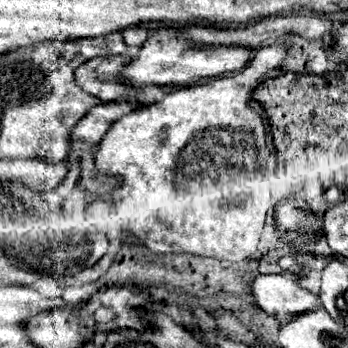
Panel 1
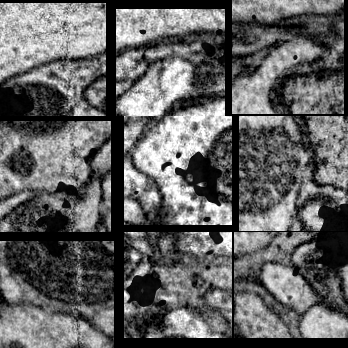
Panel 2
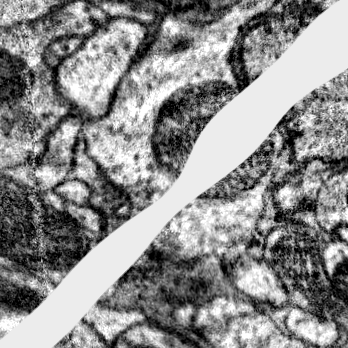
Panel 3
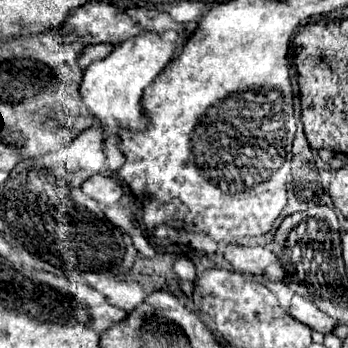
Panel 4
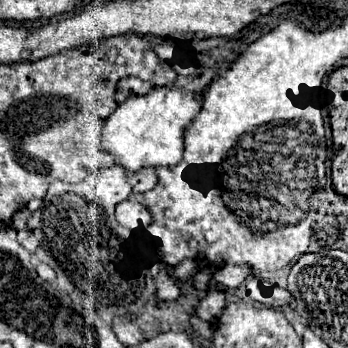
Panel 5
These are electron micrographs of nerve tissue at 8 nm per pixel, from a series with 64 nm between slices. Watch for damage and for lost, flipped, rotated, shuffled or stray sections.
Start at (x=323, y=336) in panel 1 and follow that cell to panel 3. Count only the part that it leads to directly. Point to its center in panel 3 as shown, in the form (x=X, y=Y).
(x=304, y=324)

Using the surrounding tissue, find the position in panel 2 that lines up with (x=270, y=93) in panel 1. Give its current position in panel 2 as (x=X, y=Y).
(x=288, y=99)

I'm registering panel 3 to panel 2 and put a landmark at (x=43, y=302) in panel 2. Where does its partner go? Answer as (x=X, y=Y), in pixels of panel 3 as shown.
(x=9, y=268)

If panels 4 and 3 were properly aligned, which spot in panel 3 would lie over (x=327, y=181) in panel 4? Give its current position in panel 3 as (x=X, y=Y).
(x=311, y=190)

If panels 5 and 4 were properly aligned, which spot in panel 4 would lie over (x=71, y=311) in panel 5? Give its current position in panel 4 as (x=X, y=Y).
(x=53, y=286)

